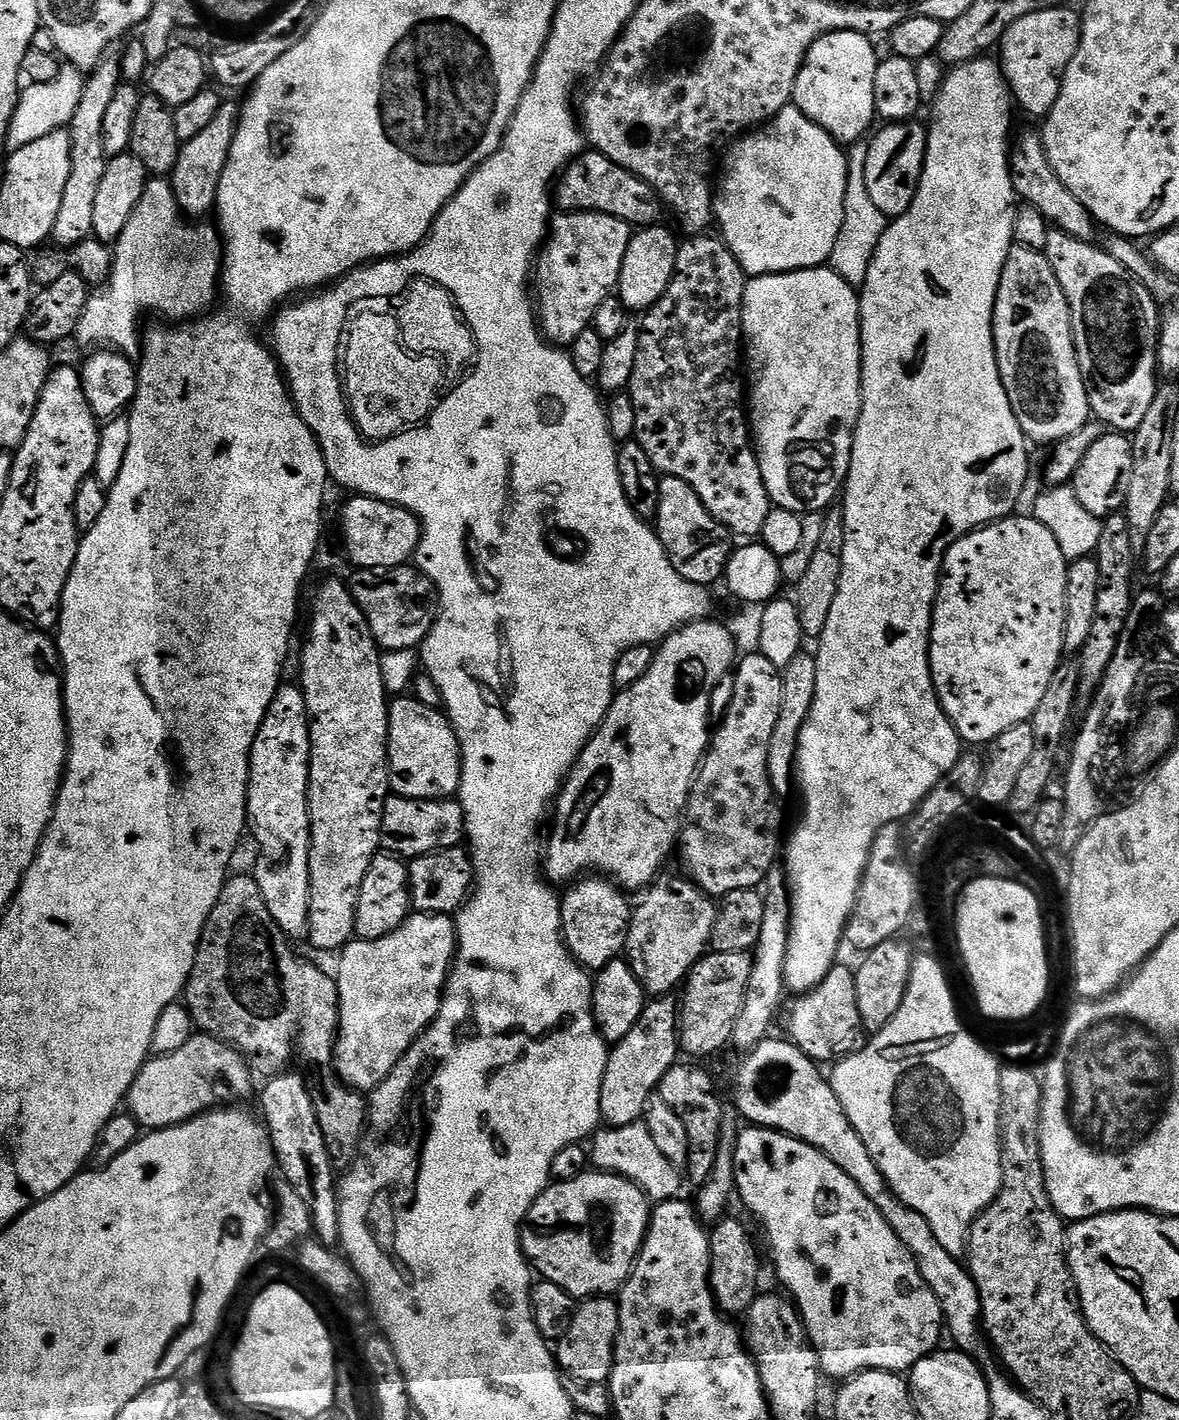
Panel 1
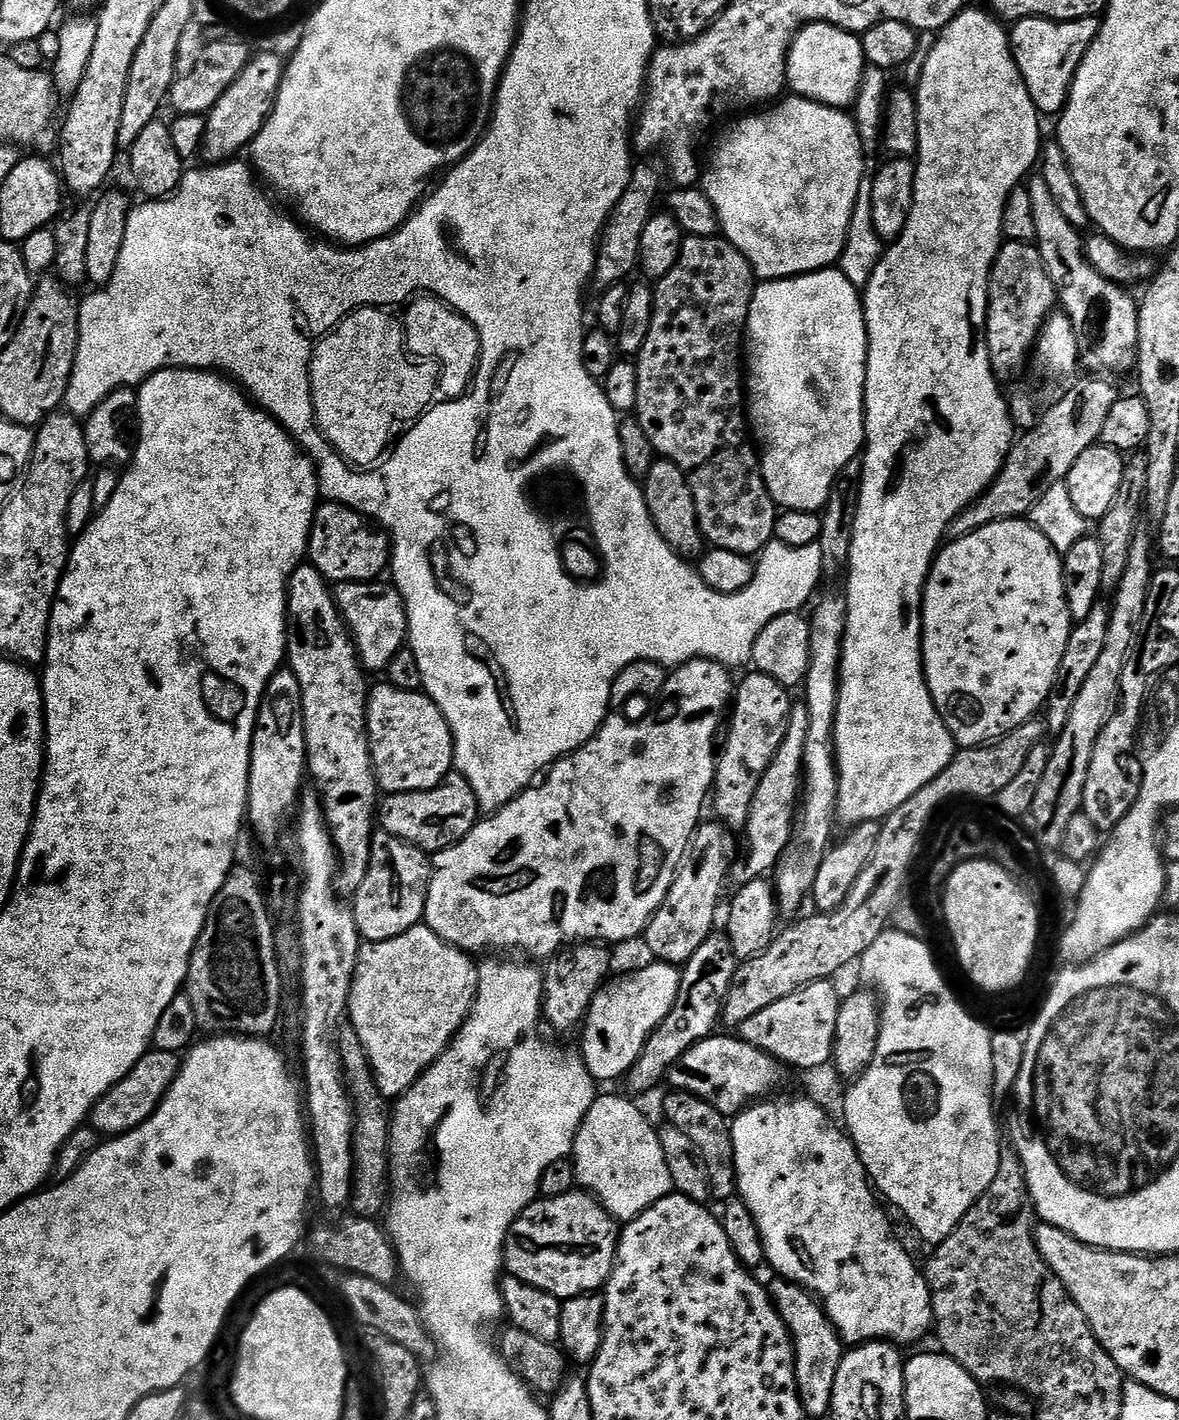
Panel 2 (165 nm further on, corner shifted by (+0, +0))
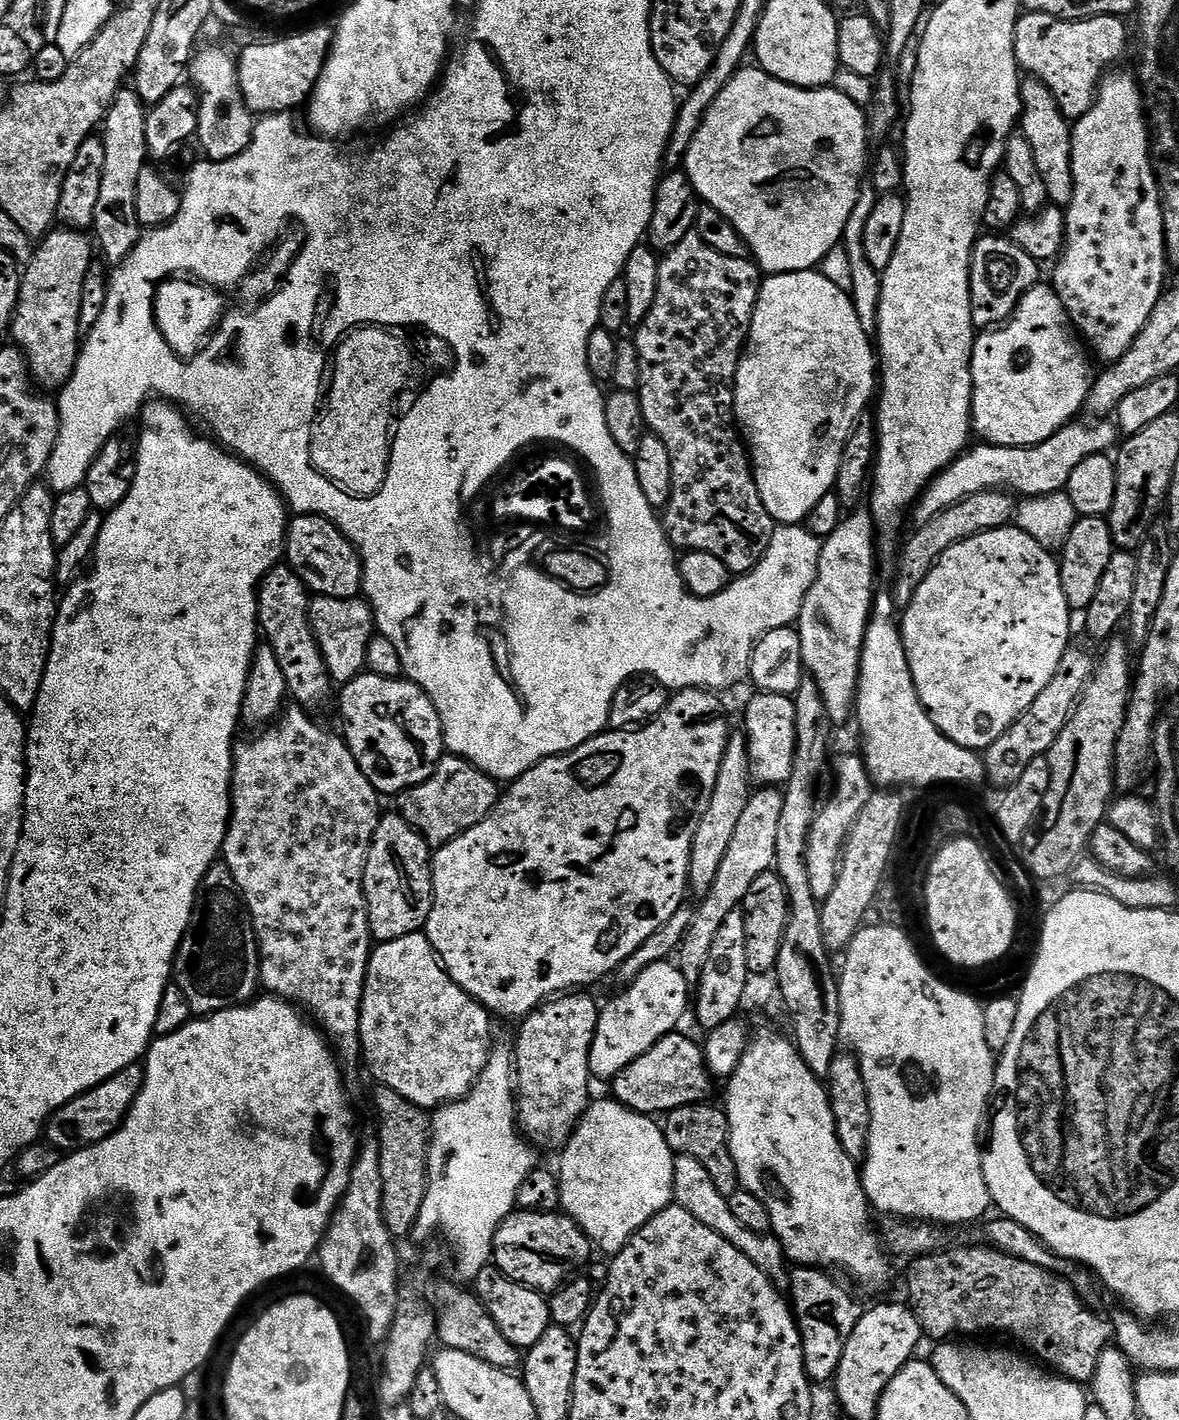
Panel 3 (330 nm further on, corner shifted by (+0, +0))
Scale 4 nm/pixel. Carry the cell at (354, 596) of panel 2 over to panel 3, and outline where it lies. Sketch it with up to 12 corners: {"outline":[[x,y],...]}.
{"outline":[[313,595],[308,621],[333,685],[365,671],[367,600]]}

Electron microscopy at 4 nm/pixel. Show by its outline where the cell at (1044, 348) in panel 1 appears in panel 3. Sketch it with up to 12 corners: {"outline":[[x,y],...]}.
{"outline":[[981,235],[970,266],[972,325],[1011,320],[1041,279],[1011,239]]}

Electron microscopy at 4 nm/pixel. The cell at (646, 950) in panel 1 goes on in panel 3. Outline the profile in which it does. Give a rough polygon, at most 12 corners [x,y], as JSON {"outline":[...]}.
{"outline":[[728,737],[694,834],[688,887],[707,896],[749,795],[748,742]]}

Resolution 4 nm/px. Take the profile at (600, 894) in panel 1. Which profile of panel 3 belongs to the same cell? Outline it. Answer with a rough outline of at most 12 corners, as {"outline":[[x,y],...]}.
{"outline":[[584,990],[544,1001],[516,1036],[525,1140],[563,1149],[590,1103],[600,1017]]}

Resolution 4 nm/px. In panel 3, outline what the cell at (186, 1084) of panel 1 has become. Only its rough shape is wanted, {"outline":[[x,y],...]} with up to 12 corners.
{"outline":[[139,1063],[66,1102],[44,1125],[67,1154],[105,1140],[144,1085]]}

